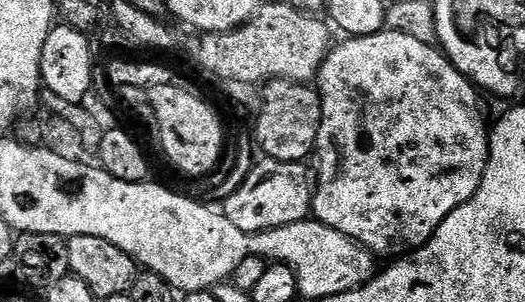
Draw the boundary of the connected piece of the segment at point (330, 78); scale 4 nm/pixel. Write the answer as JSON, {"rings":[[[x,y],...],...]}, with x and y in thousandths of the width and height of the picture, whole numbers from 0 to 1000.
{"rings":[[[730,99],[701,123],[659,126],[651,136],[655,139],[646,159],[636,152],[623,169],[602,248],[602,301],[611,318],[613,341],[613,397],[596,493],[602,520],[606,517],[606,636],[602,623],[594,649],[594,715],[632,762],[644,762],[648,775],[676,795],[695,831],[699,821],[720,848],[758,854],[804,818],[827,778],[838,735],[846,735],[846,722],[853,722],[861,695],[895,662],[910,623],[930,513],[930,424],[918,414],[918,377],[910,364],[912,308],[832,156],[794,136],[777,113]]]}

